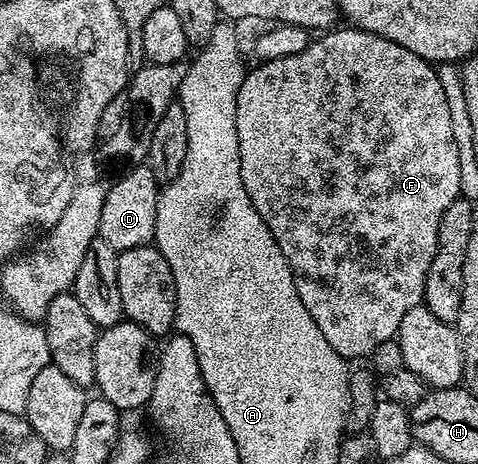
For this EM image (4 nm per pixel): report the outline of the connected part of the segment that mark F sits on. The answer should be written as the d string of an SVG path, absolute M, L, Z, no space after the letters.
M333 28L320 36L314 37L303 52L295 56L283 56L279 60L262 61L246 73L239 88L237 107L235 108L235 128L237 129L237 147L243 188L251 196L255 212L267 224L275 244L283 252L287 264L293 273L293 283L299 292L299 300L311 312L311 320L319 324L319 332L327 336L327 344L339 352L346 360L364 359L372 354L383 340L396 338L403 316L411 308L422 305L425 297L425 277L427 268L437 251L439 240L439 222L443 212L461 194L459 188L459 148L455 144L455 132L451 132L451 111L447 108L447 92L439 84L434 63L415 56L403 44L395 44L378 34L356 28Z

